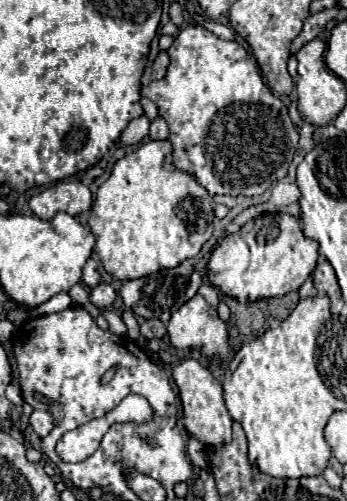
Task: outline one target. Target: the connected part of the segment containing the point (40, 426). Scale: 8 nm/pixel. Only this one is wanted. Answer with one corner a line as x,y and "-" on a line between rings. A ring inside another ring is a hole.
34,410
34,412
30,414
28,422
30,422
30,426
34,428
34,432
36,432
40,438
44,438
44,436
52,430
52,424
54,424
52,416
50,416
48,412
42,412
42,410

